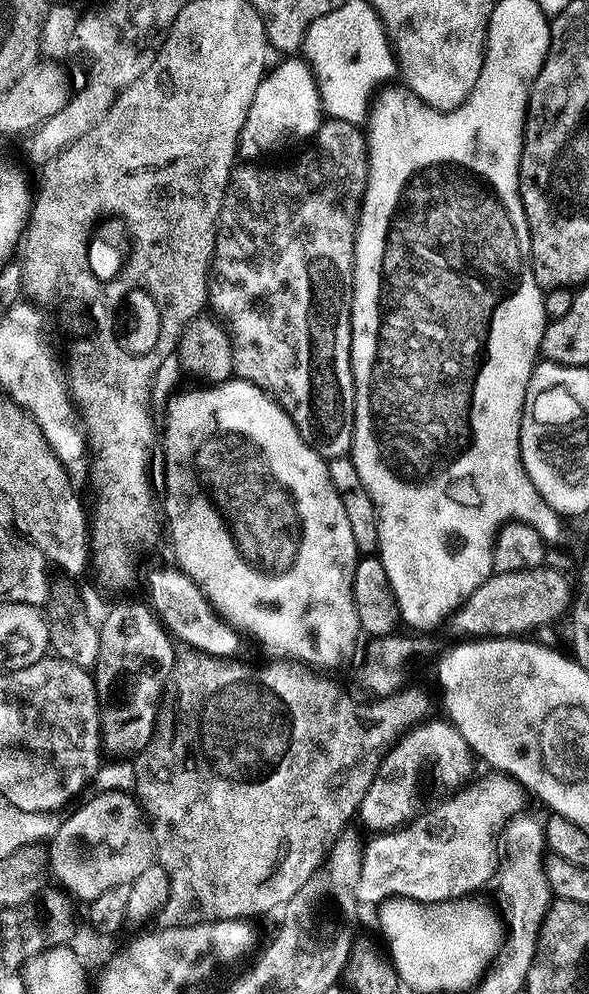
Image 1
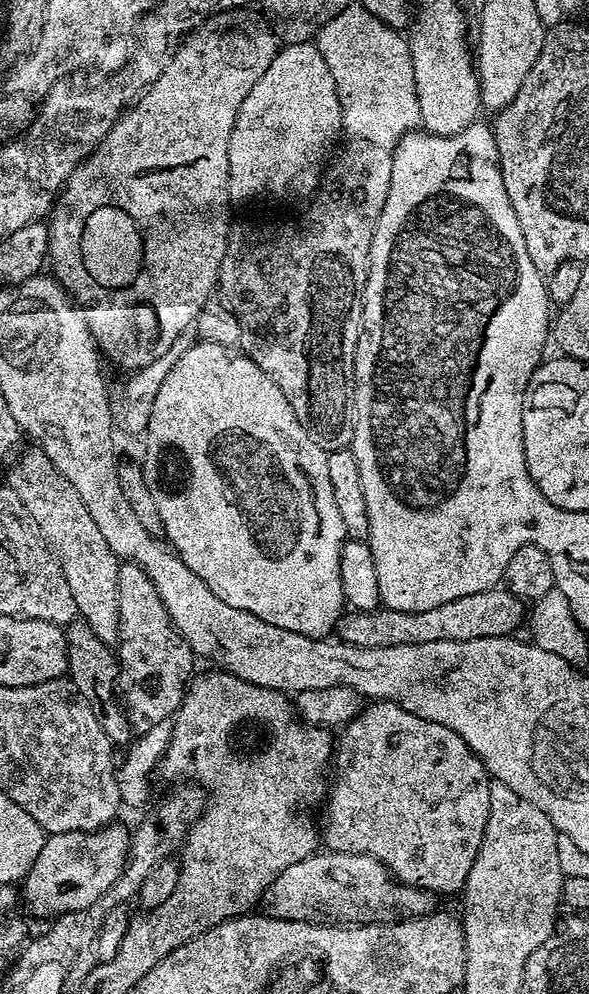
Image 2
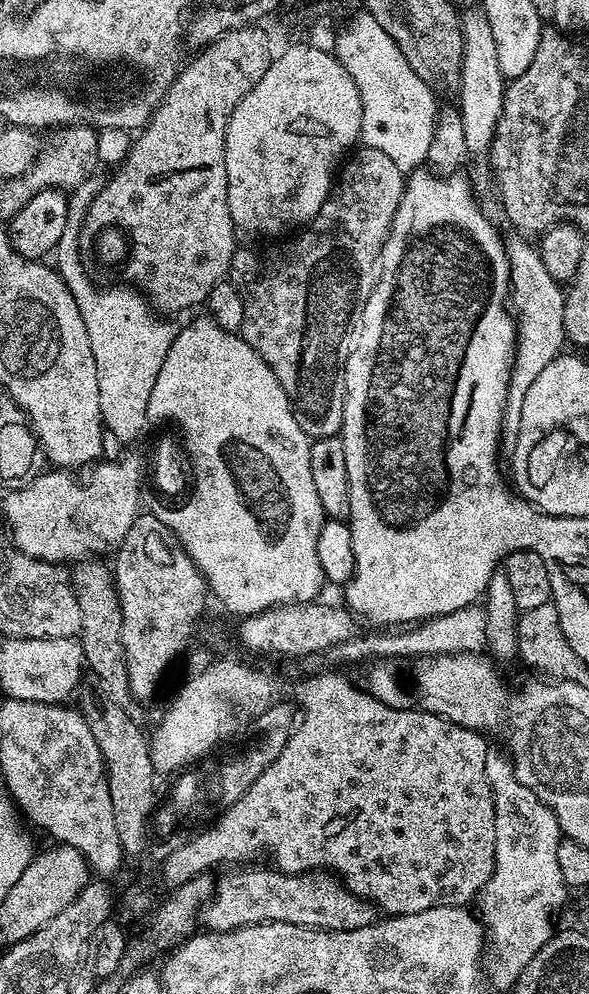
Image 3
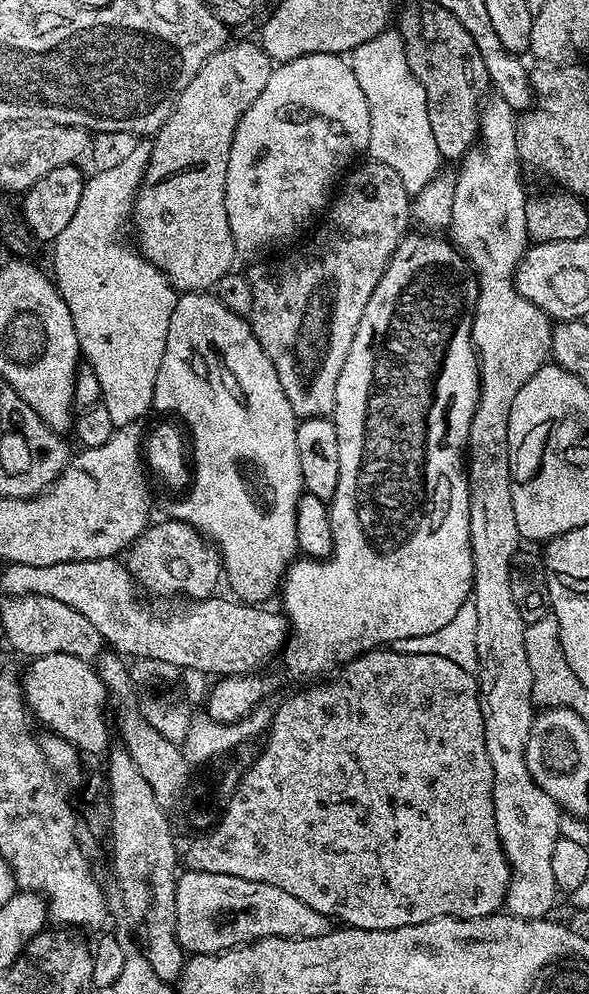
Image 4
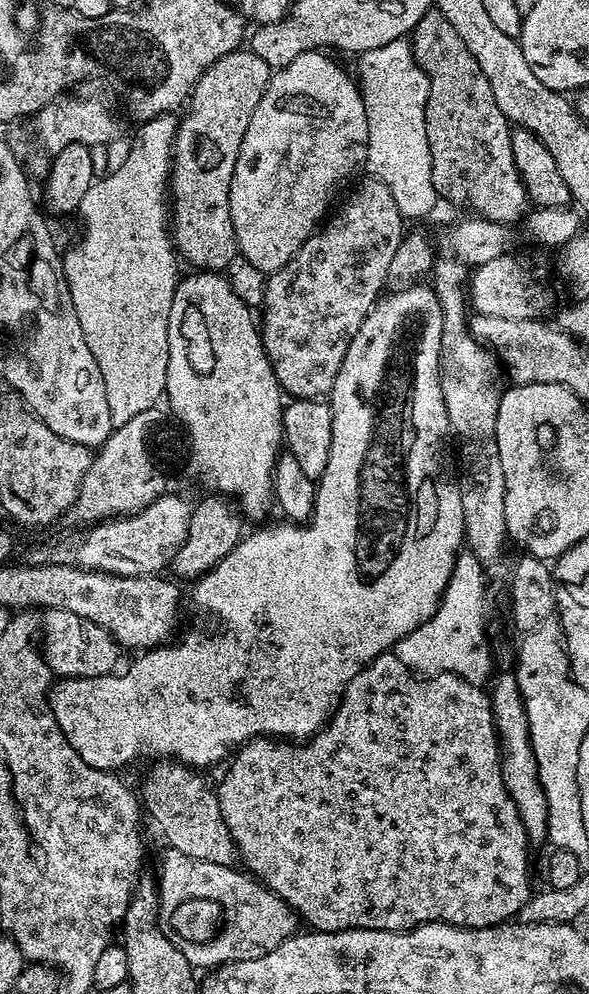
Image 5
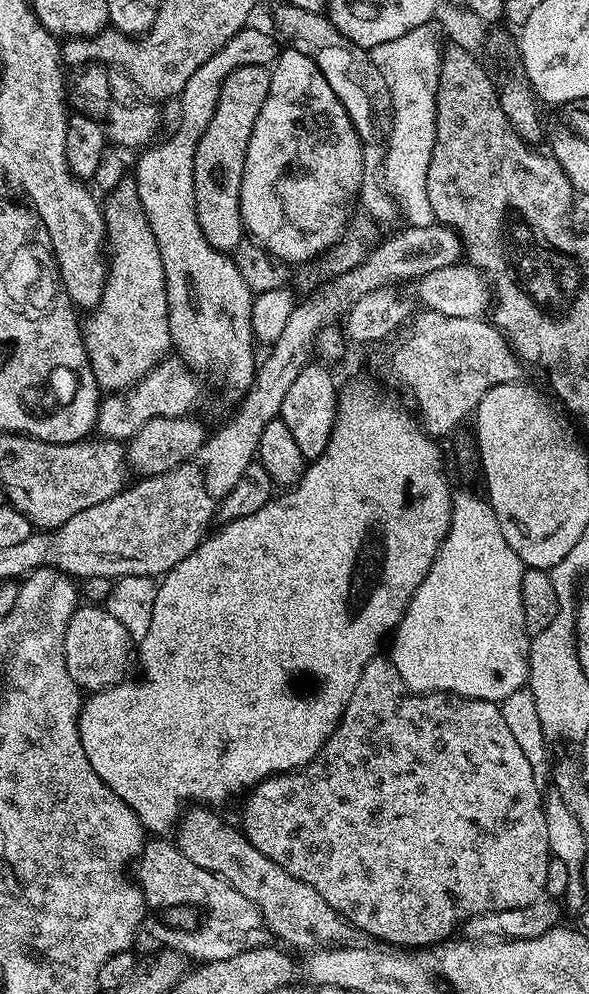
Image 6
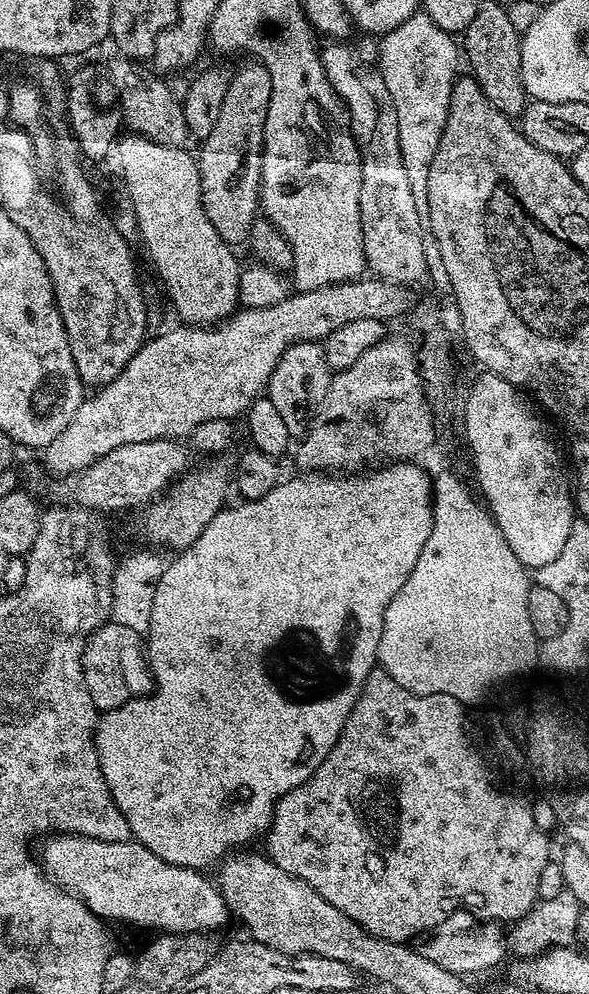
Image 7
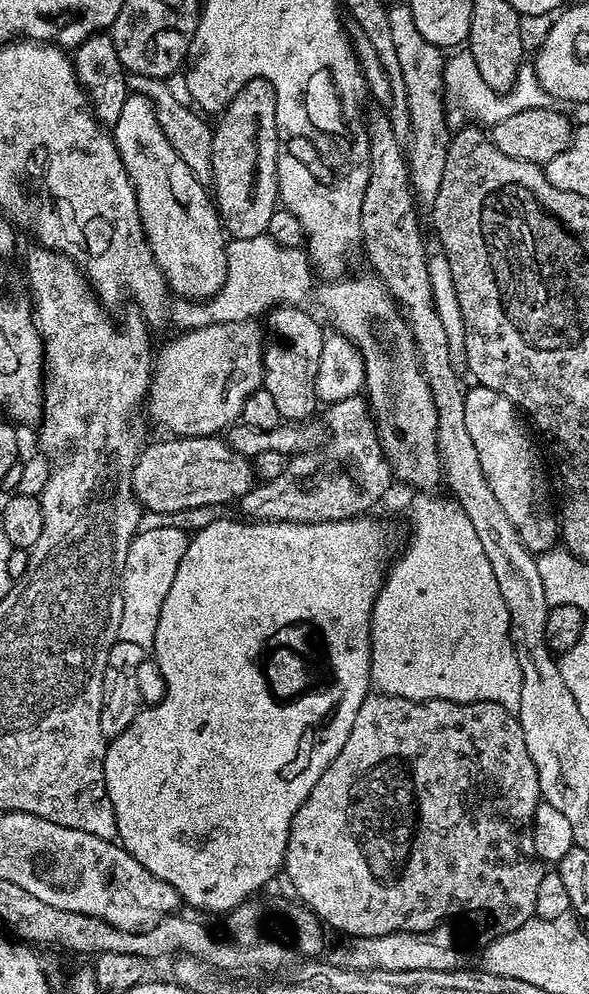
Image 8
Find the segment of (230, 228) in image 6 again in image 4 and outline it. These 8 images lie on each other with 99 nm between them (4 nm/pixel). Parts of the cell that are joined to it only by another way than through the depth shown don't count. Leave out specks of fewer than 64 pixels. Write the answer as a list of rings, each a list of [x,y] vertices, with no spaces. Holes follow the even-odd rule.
[[[244,40],[241,44],[235,42],[229,43],[227,46],[219,48],[213,56],[211,56],[202,66],[202,70],[198,70],[198,74],[194,74],[194,78],[190,82],[190,86],[186,86],[186,90],[182,90],[176,97],[176,103],[172,106],[172,113],[168,121],[161,126],[159,132],[156,133],[152,140],[152,153],[150,154],[150,162],[148,169],[144,171],[144,182],[140,186],[139,192],[136,193],[136,200],[132,203],[132,219],[131,227],[136,232],[135,247],[140,255],[148,259],[149,262],[156,265],[158,270],[164,272],[165,278],[171,282],[172,287],[177,293],[185,292],[208,292],[217,282],[218,278],[222,278],[226,273],[233,271],[234,265],[237,263],[238,257],[234,250],[234,238],[230,234],[230,222],[226,218],[226,166],[230,162],[230,146],[234,142],[234,130],[238,126],[238,122],[242,118],[242,114],[246,114],[246,110],[254,102],[254,98],[258,98],[258,94],[262,94],[266,82],[270,82],[270,74],[272,73],[274,62],[264,53],[264,49],[259,43]]]

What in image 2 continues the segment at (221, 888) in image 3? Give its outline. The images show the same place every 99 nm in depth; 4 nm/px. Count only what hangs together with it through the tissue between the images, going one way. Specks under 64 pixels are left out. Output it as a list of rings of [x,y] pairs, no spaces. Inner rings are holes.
[[[317,850],[278,874],[264,891],[262,908],[274,918],[323,922],[328,926],[397,924],[400,920],[428,915],[434,908],[432,900],[433,893],[400,883],[383,862],[373,856]]]

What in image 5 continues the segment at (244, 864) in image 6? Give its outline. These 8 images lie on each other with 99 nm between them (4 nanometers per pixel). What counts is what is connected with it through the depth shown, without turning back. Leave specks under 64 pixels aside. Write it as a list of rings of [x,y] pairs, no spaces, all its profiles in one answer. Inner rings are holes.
[[[160,758],[148,768],[144,785],[138,788],[145,813],[152,815],[158,831],[164,835],[164,844],[190,858],[215,864],[235,865],[238,860],[236,844],[220,813],[220,800],[203,780],[197,769],[171,758]]]

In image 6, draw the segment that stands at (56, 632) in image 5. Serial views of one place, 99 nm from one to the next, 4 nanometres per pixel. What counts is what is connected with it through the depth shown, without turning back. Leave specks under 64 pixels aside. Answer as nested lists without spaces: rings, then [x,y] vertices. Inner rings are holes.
[[[77,607],[66,626],[66,638],[64,639],[66,670],[70,678],[74,678],[74,682],[85,693],[105,692],[107,688],[124,683],[129,675],[128,646],[130,647],[130,639],[126,627],[108,612],[107,607],[84,607]]]

